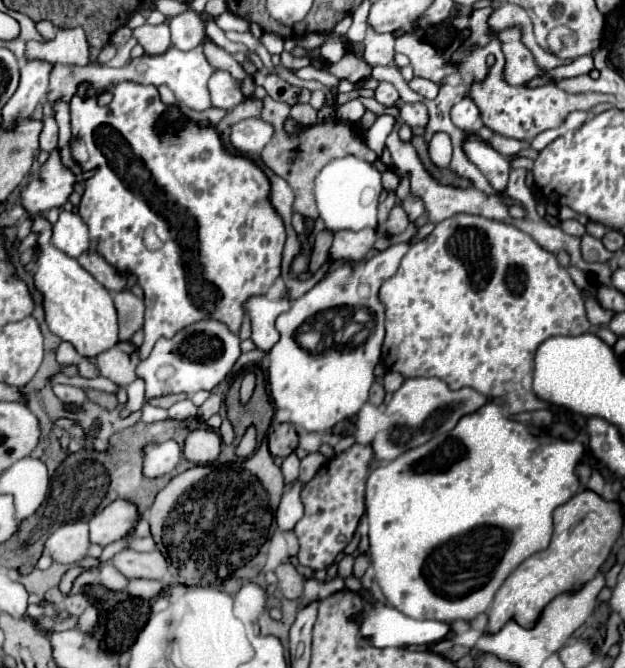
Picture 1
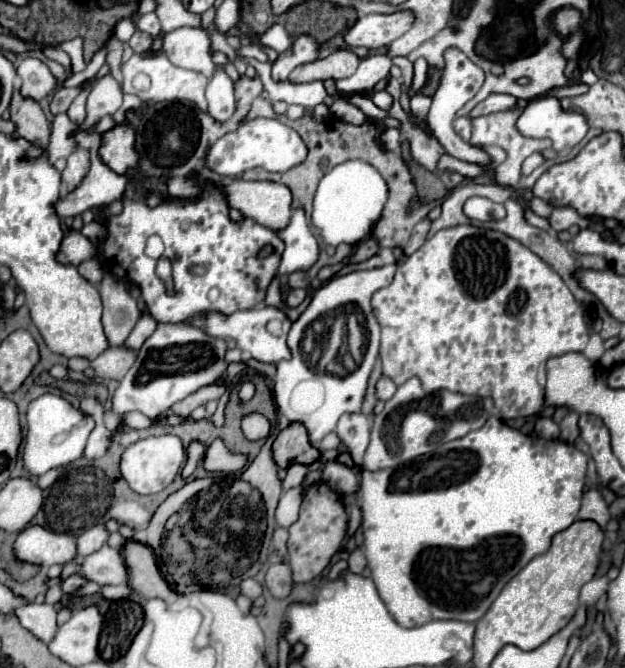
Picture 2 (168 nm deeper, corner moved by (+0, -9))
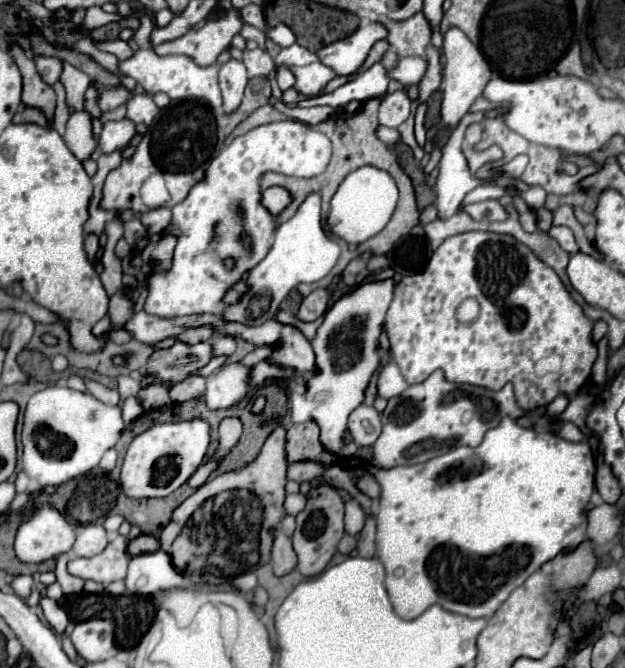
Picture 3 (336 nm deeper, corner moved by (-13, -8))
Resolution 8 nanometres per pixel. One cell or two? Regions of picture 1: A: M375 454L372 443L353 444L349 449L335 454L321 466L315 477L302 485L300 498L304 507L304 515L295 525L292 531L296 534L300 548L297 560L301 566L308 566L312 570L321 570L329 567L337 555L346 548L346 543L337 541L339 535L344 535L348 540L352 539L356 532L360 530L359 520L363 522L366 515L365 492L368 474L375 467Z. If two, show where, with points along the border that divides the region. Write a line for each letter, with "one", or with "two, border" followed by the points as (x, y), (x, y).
A: one

